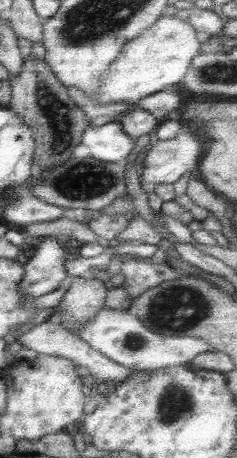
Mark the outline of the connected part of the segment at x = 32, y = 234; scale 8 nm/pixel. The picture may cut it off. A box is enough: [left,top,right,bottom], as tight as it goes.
[16,217,97,244]

